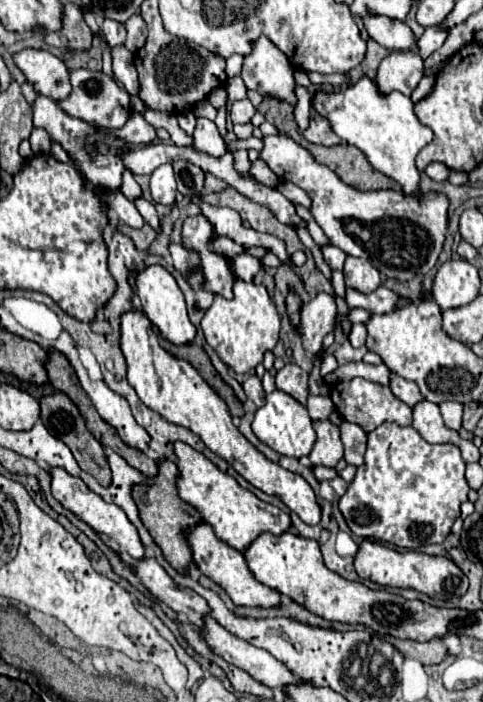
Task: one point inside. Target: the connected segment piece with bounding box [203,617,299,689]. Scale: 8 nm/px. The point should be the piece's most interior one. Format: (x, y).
(259, 664)

